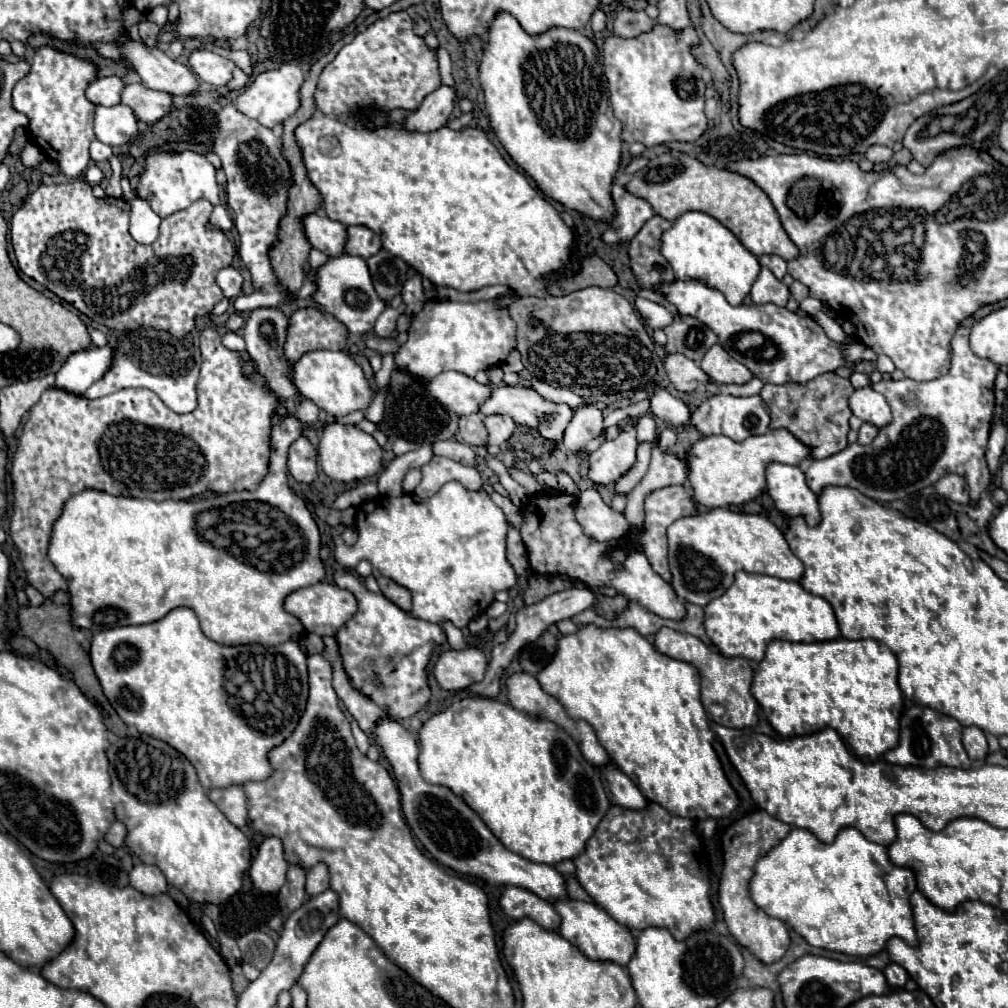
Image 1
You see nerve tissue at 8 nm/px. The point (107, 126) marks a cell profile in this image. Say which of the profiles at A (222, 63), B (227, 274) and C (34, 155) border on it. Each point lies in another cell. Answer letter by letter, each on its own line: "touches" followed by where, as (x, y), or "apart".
A: apart
B: apart
C: apart

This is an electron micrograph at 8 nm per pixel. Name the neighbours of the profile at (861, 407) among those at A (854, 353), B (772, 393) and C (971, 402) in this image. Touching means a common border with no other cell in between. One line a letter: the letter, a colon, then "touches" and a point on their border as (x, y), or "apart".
A: apart
B: touches (847, 401)
C: touches (886, 403)

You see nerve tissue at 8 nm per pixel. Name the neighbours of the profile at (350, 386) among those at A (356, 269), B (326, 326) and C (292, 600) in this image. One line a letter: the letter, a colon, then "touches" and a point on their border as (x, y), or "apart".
A: apart
B: touches (318, 349)
C: apart

